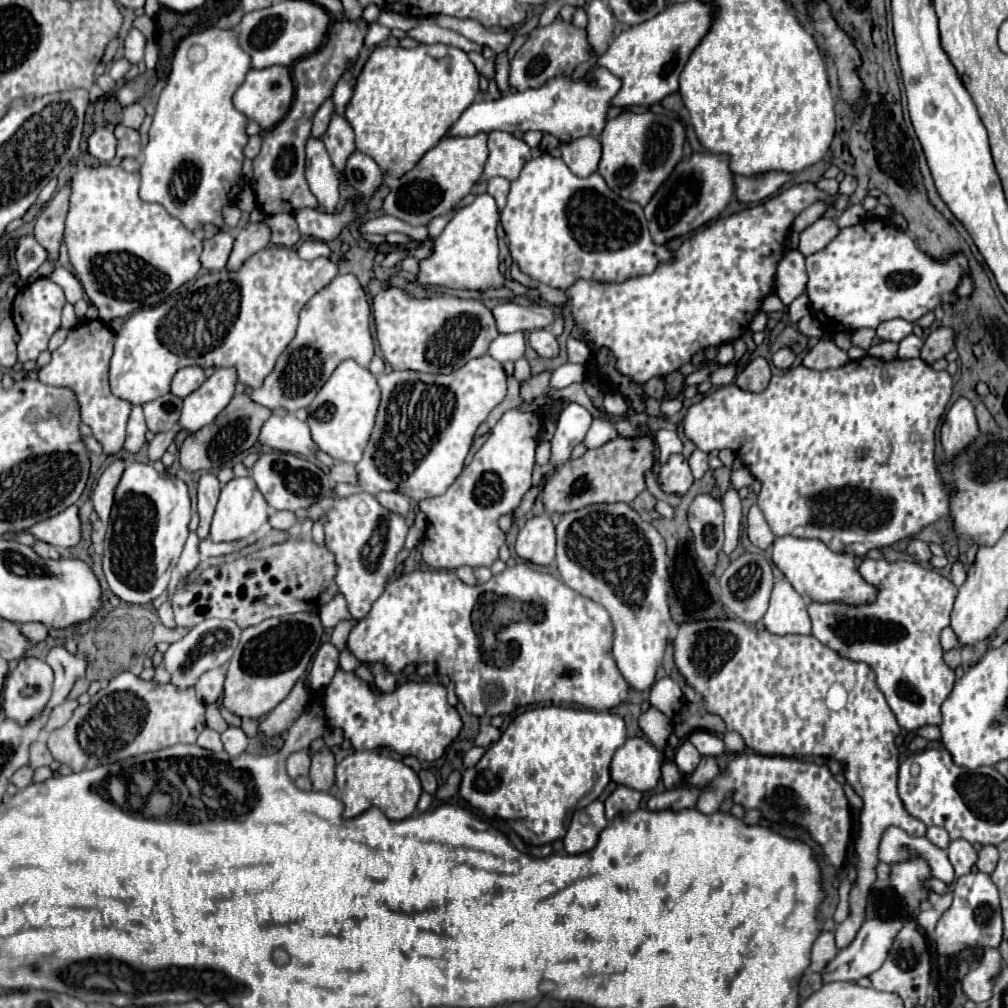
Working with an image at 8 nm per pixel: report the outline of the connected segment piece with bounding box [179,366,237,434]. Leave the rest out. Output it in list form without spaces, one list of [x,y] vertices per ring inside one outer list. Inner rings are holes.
[[[233,366],[217,368],[195,392],[191,392],[185,398],[179,418],[181,428],[193,434],[201,430],[201,426],[213,422],[217,414],[233,398],[235,386],[237,386],[237,370]]]

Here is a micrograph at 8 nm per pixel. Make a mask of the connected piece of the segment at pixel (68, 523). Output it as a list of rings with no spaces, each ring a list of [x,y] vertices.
[[[73,504],[61,514],[47,518],[45,522],[39,522],[37,526],[31,526],[29,532],[51,546],[77,546],[81,540],[81,520],[79,520],[79,508]]]

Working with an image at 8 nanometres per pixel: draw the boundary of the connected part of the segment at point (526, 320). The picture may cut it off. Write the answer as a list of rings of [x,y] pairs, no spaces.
[[[501,302],[493,310],[493,318],[497,322],[497,330],[501,334],[517,332],[517,330],[537,330],[547,328],[555,320],[553,312],[543,306],[535,304],[515,304],[515,302]]]

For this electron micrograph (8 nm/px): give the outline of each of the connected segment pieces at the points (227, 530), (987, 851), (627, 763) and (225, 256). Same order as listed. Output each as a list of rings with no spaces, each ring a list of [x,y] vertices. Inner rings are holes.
[[[251,476],[233,478],[221,488],[219,504],[215,508],[215,516],[211,522],[211,540],[213,542],[233,542],[247,538],[249,534],[257,532],[269,520],[269,504],[263,494],[257,490]]]
[[[983,846],[983,850],[979,852],[979,860],[977,860],[977,868],[985,874],[991,874],[997,866],[997,848],[995,846]]]
[[[629,738],[611,760],[611,780],[639,792],[653,790],[661,778],[661,758],[663,754],[645,738]]]
[[[227,230],[205,240],[203,242],[203,254],[201,254],[201,266],[211,270],[211,272],[223,270],[227,260],[229,260],[231,248],[233,248],[233,234]]]

